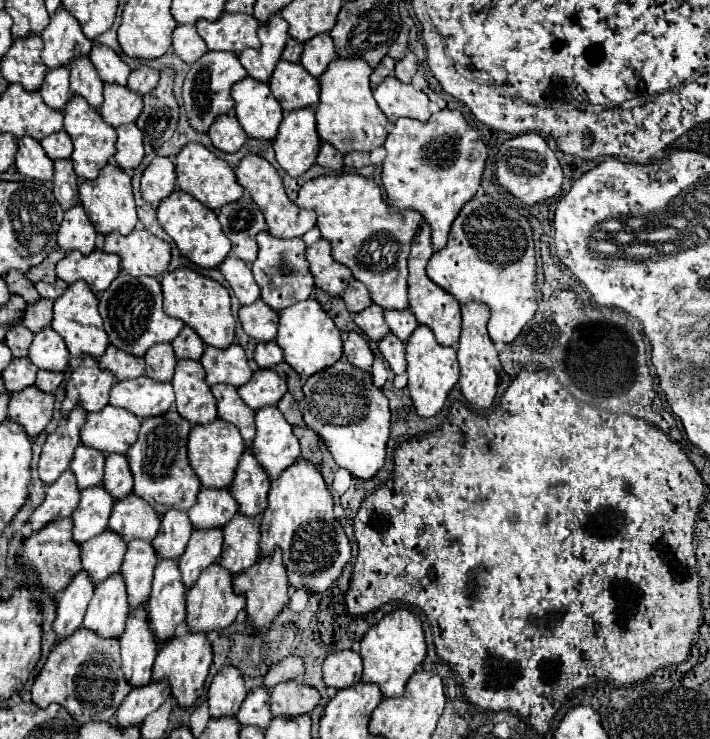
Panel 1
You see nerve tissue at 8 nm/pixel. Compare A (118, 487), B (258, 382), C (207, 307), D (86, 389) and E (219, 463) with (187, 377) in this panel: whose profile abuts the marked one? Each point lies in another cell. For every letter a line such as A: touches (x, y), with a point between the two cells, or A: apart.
A: apart
B: apart
C: apart
D: apart
E: touches (205, 423)

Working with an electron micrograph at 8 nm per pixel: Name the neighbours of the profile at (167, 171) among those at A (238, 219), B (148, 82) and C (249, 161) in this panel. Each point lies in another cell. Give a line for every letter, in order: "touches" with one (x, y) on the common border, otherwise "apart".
A: apart
B: apart
C: apart

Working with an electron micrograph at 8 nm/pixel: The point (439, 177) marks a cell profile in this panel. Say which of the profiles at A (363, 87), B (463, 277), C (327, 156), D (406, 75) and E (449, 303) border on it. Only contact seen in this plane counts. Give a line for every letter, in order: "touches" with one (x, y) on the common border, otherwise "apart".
A: touches (386, 135)
B: touches (452, 224)
C: apart
D: apart
E: touches (431, 236)

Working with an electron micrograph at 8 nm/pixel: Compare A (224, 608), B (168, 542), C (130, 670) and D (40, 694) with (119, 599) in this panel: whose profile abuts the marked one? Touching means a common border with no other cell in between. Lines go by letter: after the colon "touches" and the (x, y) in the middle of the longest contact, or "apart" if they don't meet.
A: apart
B: apart
C: touches (124, 624)
D: touches (98, 634)

